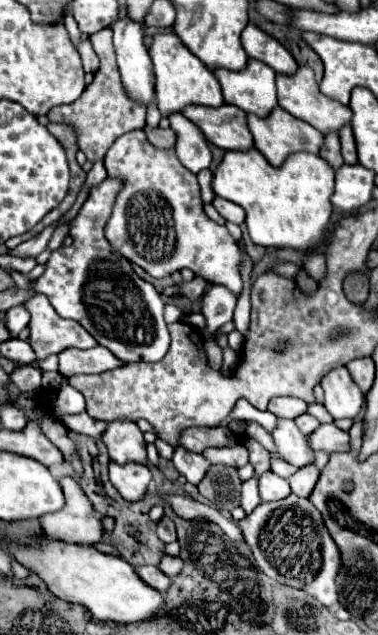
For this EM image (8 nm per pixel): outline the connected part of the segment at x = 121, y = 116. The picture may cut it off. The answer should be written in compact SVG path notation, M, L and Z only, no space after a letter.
M104 28L102 32L96 32L94 36L90 36L92 48L100 58L100 68L94 72L94 80L84 88L82 96L78 100L74 100L72 104L62 104L62 106L54 106L48 112L48 120L50 122L64 122L64 124L72 124L74 130L80 136L80 150L86 154L86 158L90 162L98 162L104 158L106 150L110 148L110 144L130 132L130 130L138 130L142 128L146 122L144 116L144 108L136 106L134 102L130 102L130 98L124 94L119 70L115 64L115 50L112 46L112 30Z

